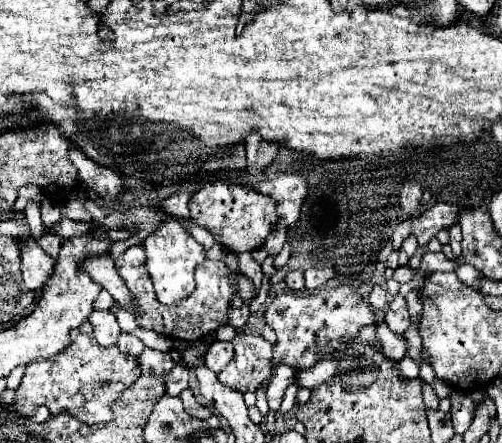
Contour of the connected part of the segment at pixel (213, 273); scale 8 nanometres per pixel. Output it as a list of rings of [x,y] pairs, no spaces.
[[[130,246],[126,250],[126,256],[122,256],[122,268],[116,268],[120,278],[126,282],[126,286],[130,288],[130,292],[136,298],[136,304],[142,308],[142,318],[138,320],[140,328],[146,330],[154,330],[158,334],[164,334],[168,338],[174,340],[182,340],[182,342],[194,342],[204,338],[206,334],[214,332],[216,328],[228,324],[230,312],[232,312],[232,298],[240,296],[244,304],[250,306],[250,302],[256,298],[256,288],[254,282],[246,276],[246,274],[236,274],[236,282],[238,288],[230,282],[230,268],[226,266],[224,260],[204,260],[204,264],[200,264],[196,268],[196,290],[184,298],[182,302],[164,306],[158,302],[154,288],[152,288],[152,278],[146,270],[146,258],[144,258],[144,250],[142,246]]]

